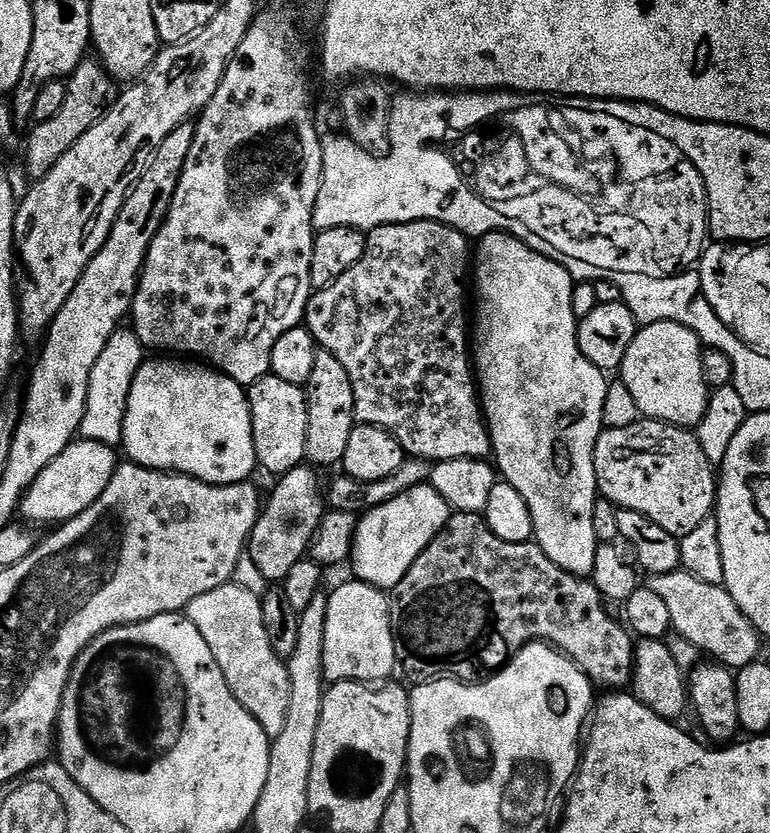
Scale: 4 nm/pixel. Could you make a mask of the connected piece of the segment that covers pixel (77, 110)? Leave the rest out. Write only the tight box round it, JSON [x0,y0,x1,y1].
[24,58,118,182]

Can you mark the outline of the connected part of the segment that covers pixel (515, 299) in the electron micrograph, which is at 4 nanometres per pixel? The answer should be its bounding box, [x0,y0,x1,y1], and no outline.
[470,232,610,578]

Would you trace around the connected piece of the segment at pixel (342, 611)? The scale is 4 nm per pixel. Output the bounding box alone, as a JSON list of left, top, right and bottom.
[322,578,397,685]

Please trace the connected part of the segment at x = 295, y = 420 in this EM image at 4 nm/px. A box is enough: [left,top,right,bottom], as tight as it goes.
[247,374,308,478]

